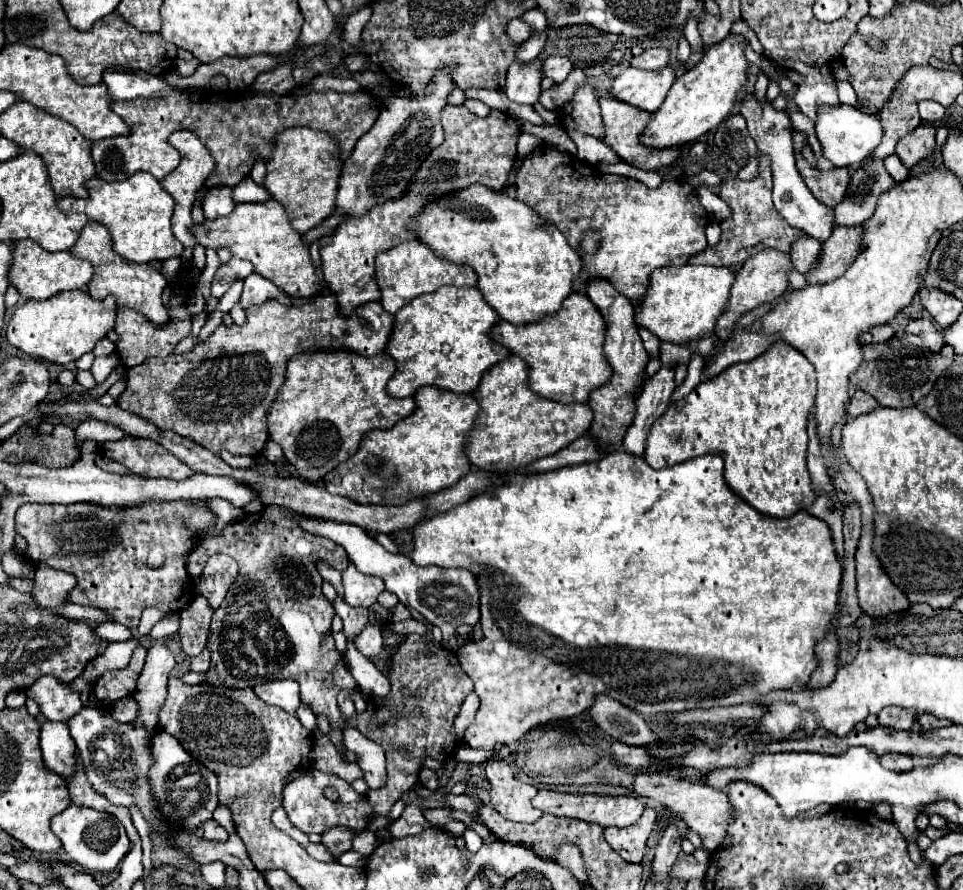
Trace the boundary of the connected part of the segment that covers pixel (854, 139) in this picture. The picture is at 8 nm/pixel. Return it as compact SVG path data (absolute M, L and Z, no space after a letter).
M841 104L837 108L819 110L819 118L815 122L815 134L823 146L825 158L829 158L833 166L851 166L859 164L875 150L875 146L879 146L879 142L883 140L883 126L877 116L865 114L855 106Z

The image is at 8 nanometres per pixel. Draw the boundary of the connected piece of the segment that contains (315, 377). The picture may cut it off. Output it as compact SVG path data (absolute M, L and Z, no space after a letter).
M315 350L315 352L301 352L301 354L295 354L289 362L287 362L287 380L283 384L283 388L279 390L279 396L273 404L273 408L269 410L269 416L267 416L267 422L269 422L269 438L275 440L281 448L283 448L283 454L285 458L297 468L299 476L305 478L307 482L319 482L325 478L327 472L331 472L333 468L337 468L339 464L343 464L345 460L349 460L357 450L359 450L359 444L365 436L365 432L369 428L391 428L395 426L395 422L399 422L403 416L409 416L415 408L415 402L413 398L393 398L387 394L387 382L391 380L391 376L395 374L395 360L393 356L389 356L389 352L381 352L381 354L375 354L375 356L361 356L357 352L351 352L351 350Z

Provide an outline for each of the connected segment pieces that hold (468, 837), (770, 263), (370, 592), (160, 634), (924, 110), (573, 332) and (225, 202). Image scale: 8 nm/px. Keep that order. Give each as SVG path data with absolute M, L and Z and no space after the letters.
M466 829L463 838L467 849L471 852L477 852L483 845L483 839L473 830Z
M767 248L767 250L763 250L763 252L755 254L755 256L751 256L751 258L741 266L741 270L737 272L737 280L735 280L735 284L733 284L733 288L731 288L731 294L729 294L729 298L731 298L731 300L729 300L729 308L727 308L727 312L717 320L715 332L721 336L721 344L723 344L723 340L727 340L727 334L731 332L731 328L733 328L733 324L737 322L739 316L747 314L749 310L757 308L757 306L761 306L761 304L765 304L765 302L773 302L775 298L779 298L779 296L787 290L787 286L789 286L787 276L789 276L791 270L795 270L795 268L793 268L793 264L791 264L789 252L779 252L779 250L771 250L771 248Z
M353 564L343 570L343 590L345 590L345 602L349 606L365 606L369 608L371 604L377 602L379 592L385 590L383 580L377 576L369 576L359 572Z
M171 616L171 618L165 618L165 620L161 620L161 622L157 622L155 626L153 626L153 630L151 630L151 638L153 640L157 640L157 638L165 638L165 636L171 636L173 632L177 632L179 630L179 618L177 616Z
M921 100L919 102L919 114L921 114L923 122L939 122L945 114L945 108L933 100Z
M571 292L559 312L545 316L537 324L515 326L501 320L491 330L491 338L527 360L531 390L555 402L587 402L589 394L607 384L607 380L613 376L611 366L603 356L605 320L583 292Z
M211 188L203 200L203 212L207 220L215 220L231 214L235 202L231 198L231 188Z

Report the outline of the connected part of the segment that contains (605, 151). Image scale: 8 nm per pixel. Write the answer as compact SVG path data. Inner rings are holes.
M569 132L569 136L573 138L573 142L577 144L577 156L585 162L591 164L617 164L621 162L621 158L601 140L595 140L583 132Z

